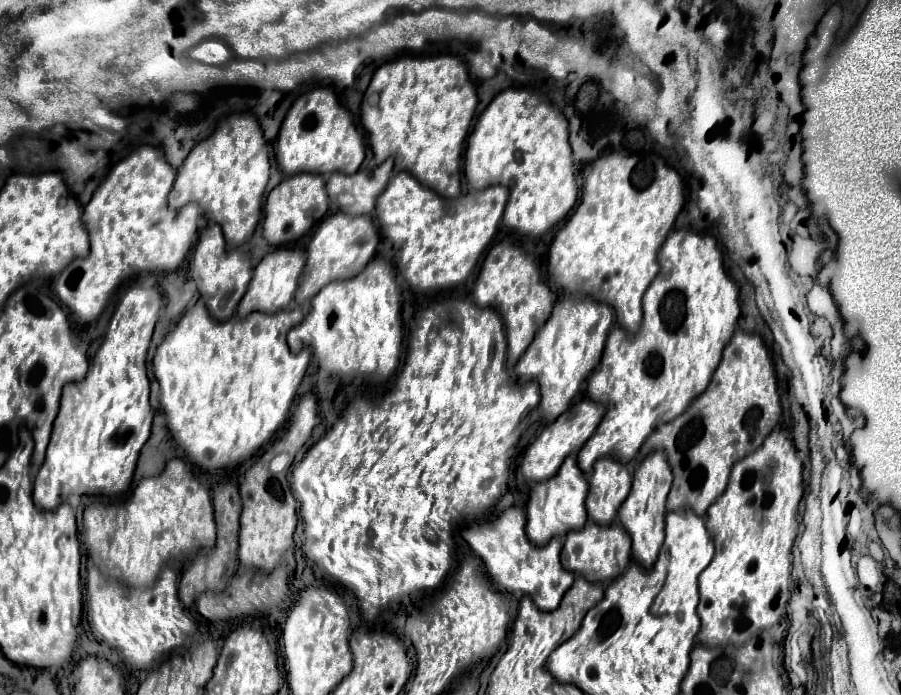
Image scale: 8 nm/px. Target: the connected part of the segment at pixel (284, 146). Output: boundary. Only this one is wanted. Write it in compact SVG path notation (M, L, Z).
M322 86L298 96L282 122L276 140L276 160L286 176L300 172L352 174L360 168L364 160L362 136L356 130L350 112L336 100L332 88Z

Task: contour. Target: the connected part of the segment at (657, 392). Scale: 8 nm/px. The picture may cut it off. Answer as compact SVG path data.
M672 230L658 254L660 274L644 294L644 320L636 334L628 334L622 326L614 326L608 334L604 356L596 366L596 372L588 378L588 396L594 402L608 404L598 430L582 446L578 454L578 466L586 476L592 474L592 464L602 456L614 456L626 464L636 458L644 440L656 430L656 426L680 416L688 404L706 390L720 358L722 348L734 334L736 320L740 316L740 292L738 284L726 274L722 252L716 240L692 230Z

